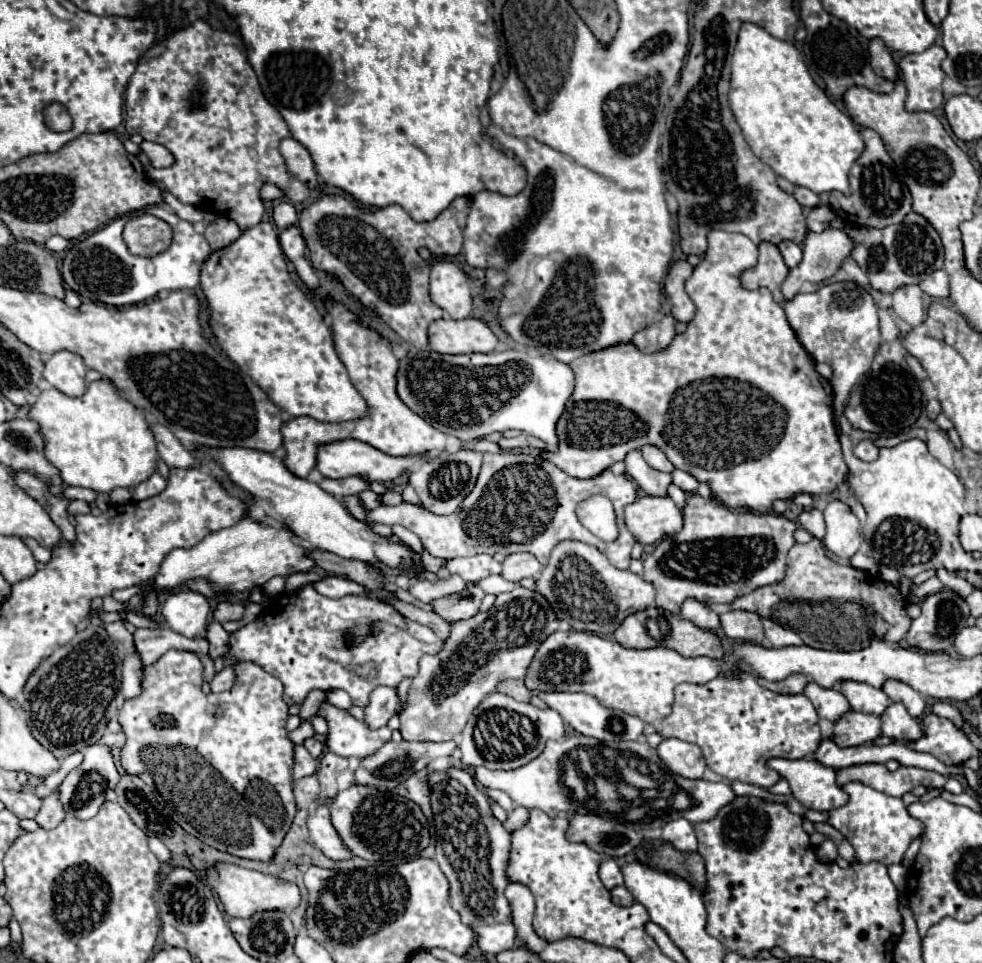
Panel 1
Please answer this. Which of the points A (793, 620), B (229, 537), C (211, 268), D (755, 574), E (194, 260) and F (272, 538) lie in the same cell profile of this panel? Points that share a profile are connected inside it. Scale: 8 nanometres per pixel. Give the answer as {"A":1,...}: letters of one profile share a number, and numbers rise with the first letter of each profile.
{"A":1,"B":2,"C":3,"D":4,"E":5,"F":2}

